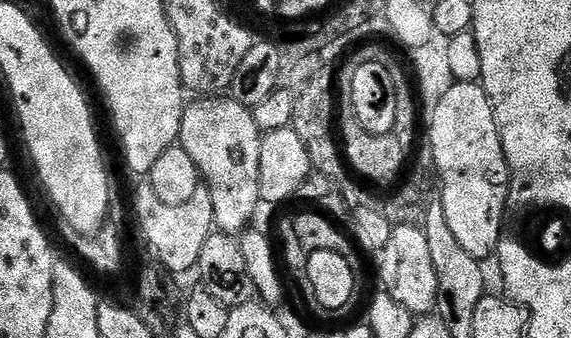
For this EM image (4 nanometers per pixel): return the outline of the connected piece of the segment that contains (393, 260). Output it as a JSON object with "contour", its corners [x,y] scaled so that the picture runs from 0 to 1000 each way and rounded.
{"contour":[[[694,666],[676,731],[662,749],[665,766],[665,831],[671,864],[690,873],[711,920],[730,932],[750,932],[764,914],[767,885],[767,802],[753,757],[753,728],[734,666]]]}

